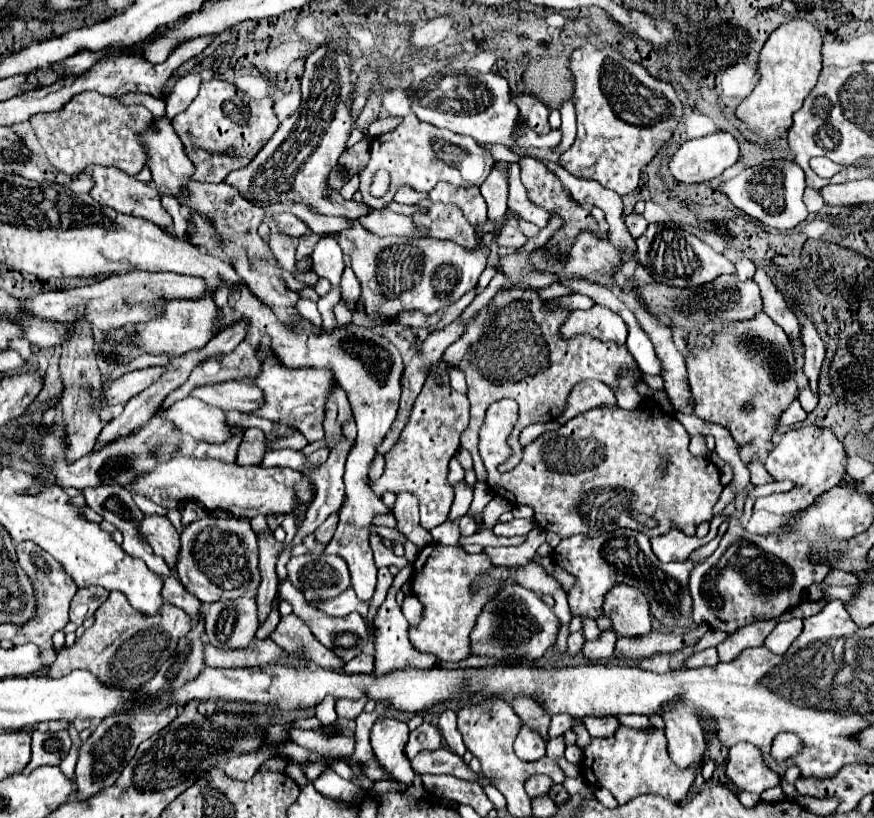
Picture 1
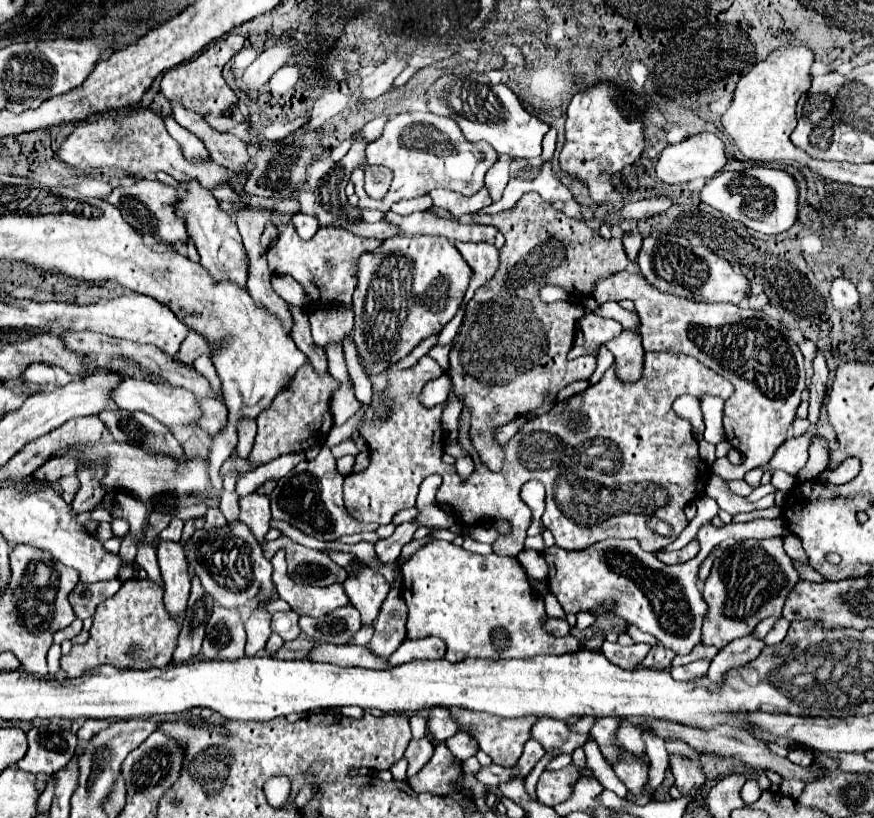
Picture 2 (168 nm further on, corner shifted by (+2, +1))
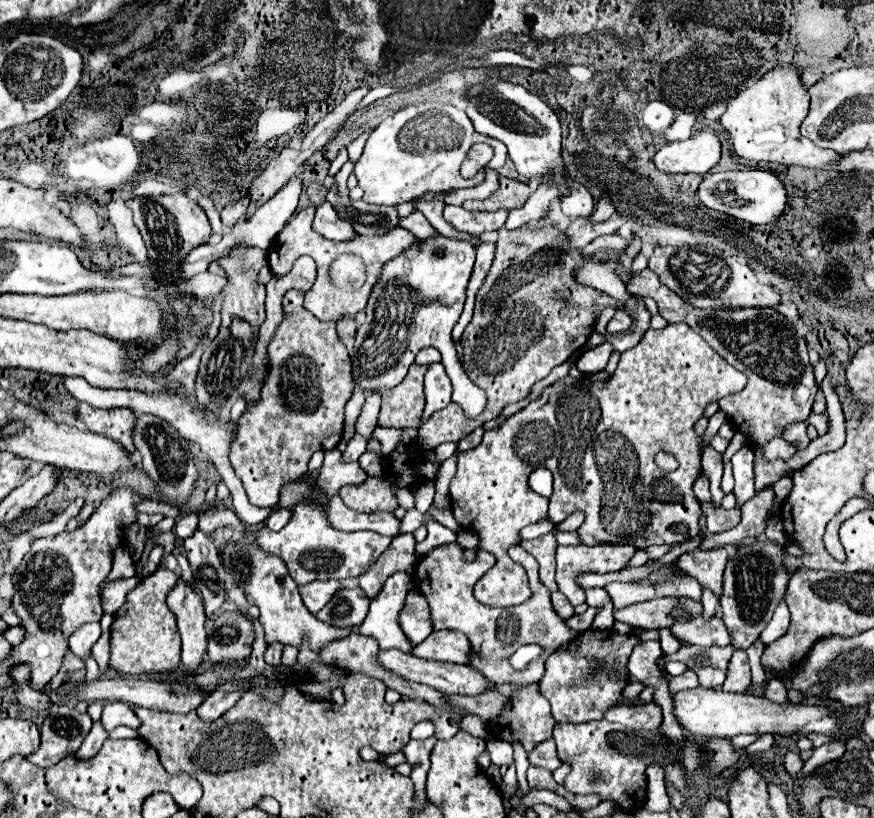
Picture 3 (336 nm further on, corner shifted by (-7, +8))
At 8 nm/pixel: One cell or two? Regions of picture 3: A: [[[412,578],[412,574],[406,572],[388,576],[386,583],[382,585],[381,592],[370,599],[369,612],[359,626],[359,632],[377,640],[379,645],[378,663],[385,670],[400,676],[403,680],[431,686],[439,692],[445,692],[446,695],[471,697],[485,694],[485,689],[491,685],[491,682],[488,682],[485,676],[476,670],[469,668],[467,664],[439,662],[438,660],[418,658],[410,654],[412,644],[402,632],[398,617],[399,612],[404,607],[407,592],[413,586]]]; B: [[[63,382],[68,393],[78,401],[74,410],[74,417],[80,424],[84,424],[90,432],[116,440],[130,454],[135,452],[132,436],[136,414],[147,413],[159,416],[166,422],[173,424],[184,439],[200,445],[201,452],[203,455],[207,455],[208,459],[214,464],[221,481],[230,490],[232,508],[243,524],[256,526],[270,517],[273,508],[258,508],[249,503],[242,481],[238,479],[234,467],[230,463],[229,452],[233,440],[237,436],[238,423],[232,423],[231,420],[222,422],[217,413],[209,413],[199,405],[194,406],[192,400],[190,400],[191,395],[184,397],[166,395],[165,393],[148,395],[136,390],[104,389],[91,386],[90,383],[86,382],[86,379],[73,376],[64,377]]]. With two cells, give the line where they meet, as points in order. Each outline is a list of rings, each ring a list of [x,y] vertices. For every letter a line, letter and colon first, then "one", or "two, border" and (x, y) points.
A: two, border (379, 649), (393, 647), (409, 653)
B: two, border (78, 402), (85, 401), (101, 408), (128, 407), (136, 413)

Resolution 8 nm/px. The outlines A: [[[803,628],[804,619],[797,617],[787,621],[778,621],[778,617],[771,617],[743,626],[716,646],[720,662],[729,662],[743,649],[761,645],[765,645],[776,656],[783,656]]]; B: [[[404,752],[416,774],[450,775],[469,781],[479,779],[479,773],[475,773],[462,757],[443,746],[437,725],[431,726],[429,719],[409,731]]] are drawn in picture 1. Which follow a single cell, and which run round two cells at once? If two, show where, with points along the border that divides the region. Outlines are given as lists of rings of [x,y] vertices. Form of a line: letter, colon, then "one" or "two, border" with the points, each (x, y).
A: two, border (778, 621), (763, 641), (764, 644)
B: two, border (442, 746), (438, 748), (424, 748), (411, 761)

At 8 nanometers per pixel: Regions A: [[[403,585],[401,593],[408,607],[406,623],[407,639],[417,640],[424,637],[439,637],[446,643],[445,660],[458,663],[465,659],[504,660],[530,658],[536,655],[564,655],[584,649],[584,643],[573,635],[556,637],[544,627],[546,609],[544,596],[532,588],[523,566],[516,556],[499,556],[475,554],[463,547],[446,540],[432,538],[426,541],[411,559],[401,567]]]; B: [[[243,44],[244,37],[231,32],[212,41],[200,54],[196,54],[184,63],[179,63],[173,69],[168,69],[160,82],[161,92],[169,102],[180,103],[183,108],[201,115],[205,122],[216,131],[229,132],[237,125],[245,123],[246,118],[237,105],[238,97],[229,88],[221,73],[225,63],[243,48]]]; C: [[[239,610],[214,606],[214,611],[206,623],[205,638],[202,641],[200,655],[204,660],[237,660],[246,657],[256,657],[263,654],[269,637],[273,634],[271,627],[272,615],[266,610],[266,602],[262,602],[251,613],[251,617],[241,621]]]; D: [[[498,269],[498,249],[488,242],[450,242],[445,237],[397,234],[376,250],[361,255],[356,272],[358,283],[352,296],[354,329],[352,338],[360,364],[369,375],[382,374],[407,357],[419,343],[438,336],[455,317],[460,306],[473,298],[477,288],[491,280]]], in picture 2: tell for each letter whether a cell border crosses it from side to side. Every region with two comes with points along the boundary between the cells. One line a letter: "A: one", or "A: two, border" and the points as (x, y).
A: one
B: one
C: two, border (244, 623), (245, 639), (245, 655)
D: two, border (455, 243), (456, 249), (469, 267), (470, 272), (468, 284), (461, 302), (462, 305)

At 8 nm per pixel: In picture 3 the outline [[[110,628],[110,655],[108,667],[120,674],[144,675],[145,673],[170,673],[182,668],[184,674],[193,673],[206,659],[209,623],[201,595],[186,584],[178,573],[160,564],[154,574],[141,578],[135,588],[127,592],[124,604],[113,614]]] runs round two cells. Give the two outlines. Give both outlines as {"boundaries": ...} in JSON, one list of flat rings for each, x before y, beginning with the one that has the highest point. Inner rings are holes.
{"boundaries":[[[160,564,154,574,141,578,135,588,127,592,124,604,113,614,110,628,110,655,108,667,120,674,144,675,145,673,170,673,181,665,181,635,177,628,176,617,167,606,168,593,176,586,179,574]],[[179,577,168,593,167,606,176,617,181,635,181,665,184,674,193,673,206,659,209,623,201,595]]]}

